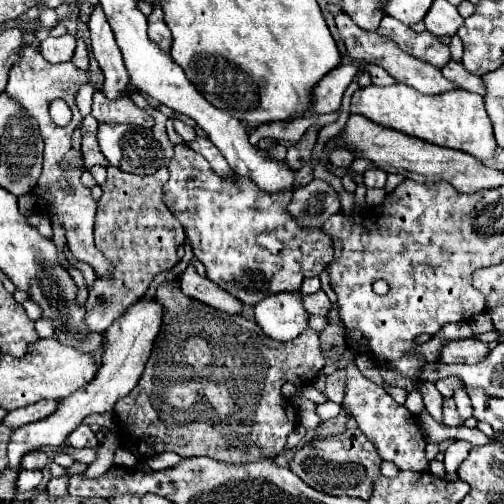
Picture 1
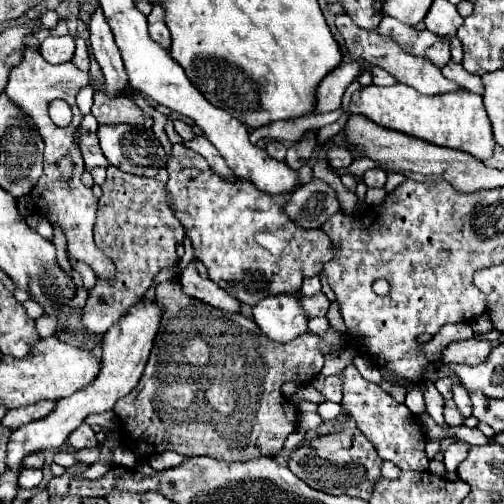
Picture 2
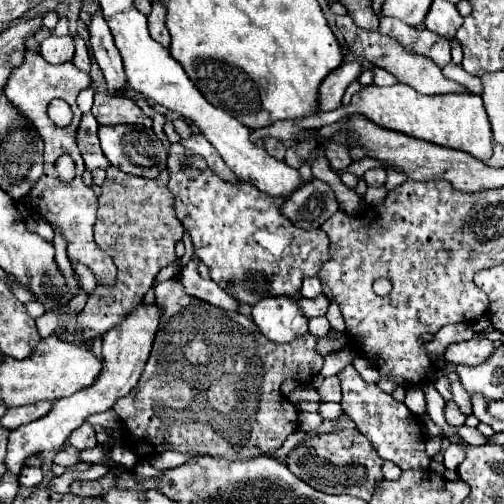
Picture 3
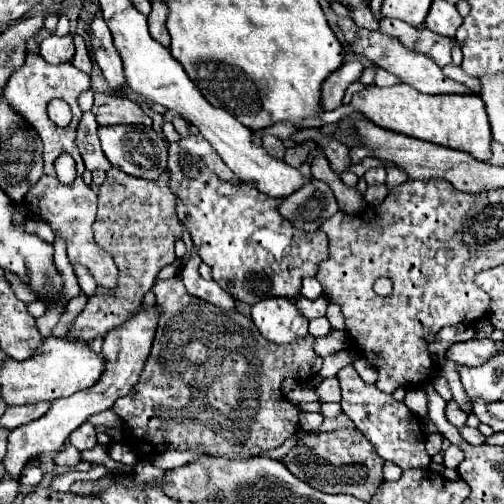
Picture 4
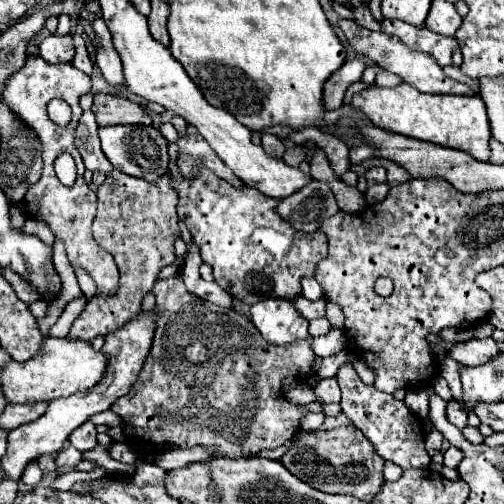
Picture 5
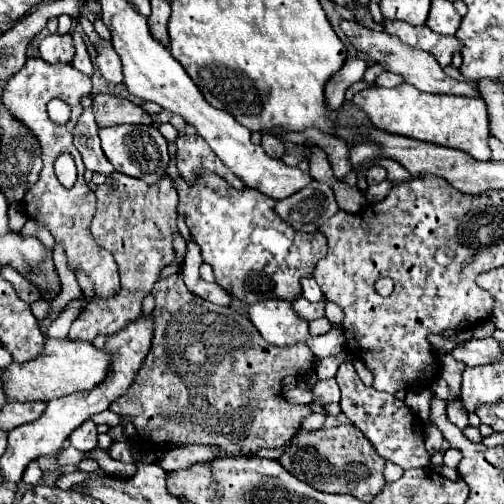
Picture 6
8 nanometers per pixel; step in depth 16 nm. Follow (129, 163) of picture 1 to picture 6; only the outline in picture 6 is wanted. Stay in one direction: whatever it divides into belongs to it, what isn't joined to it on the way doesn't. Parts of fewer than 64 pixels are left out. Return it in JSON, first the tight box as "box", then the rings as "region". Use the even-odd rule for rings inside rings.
{"box":[100,126,170,184],"region":[[[110,126],[100,130],[102,150],[106,158],[118,172],[124,172],[134,178],[142,178],[148,184],[160,180],[166,174],[166,166],[170,162],[168,156],[168,142],[154,126]]]}

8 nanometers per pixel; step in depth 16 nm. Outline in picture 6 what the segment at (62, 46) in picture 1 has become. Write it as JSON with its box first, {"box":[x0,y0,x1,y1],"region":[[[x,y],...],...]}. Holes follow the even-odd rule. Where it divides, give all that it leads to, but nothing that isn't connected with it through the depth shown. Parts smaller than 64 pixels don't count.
{"box":[40,34,75,64],"region":[[[50,34],[40,42],[40,58],[48,64],[71,63],[75,56],[75,48],[72,44],[72,36],[64,34]]]}

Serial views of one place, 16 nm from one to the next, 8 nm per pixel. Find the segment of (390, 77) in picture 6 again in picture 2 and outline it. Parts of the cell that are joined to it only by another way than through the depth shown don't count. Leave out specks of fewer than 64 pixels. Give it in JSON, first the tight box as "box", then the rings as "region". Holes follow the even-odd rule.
{"box":[366,66,396,86],"region":[[[368,66],[366,70],[372,74],[372,84],[376,84],[376,86],[392,86],[392,84],[396,84],[396,78],[390,76],[390,74],[388,74],[384,68],[380,68],[380,66]]]}

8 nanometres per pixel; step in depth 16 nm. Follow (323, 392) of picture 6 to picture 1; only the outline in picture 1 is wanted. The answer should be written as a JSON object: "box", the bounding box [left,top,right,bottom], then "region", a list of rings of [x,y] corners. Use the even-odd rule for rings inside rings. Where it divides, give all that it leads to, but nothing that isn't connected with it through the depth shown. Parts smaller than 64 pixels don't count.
{"box":[324,370,346,404],"region":[[[336,370],[334,374],[330,374],[326,378],[324,394],[328,396],[328,400],[332,400],[336,404],[342,404],[344,390],[346,390],[346,370]]]}

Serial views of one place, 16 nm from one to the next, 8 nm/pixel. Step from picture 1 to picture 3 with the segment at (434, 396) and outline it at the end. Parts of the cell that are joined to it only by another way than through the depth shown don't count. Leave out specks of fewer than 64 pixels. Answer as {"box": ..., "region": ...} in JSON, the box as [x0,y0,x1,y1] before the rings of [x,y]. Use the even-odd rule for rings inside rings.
{"box":[422,382,454,432],"region":[[[426,382],[422,384],[422,390],[424,390],[424,396],[426,396],[426,412],[428,416],[444,430],[444,432],[452,432],[454,426],[448,426],[446,420],[444,420],[444,398],[438,394],[438,390],[434,388],[432,382]]]}

